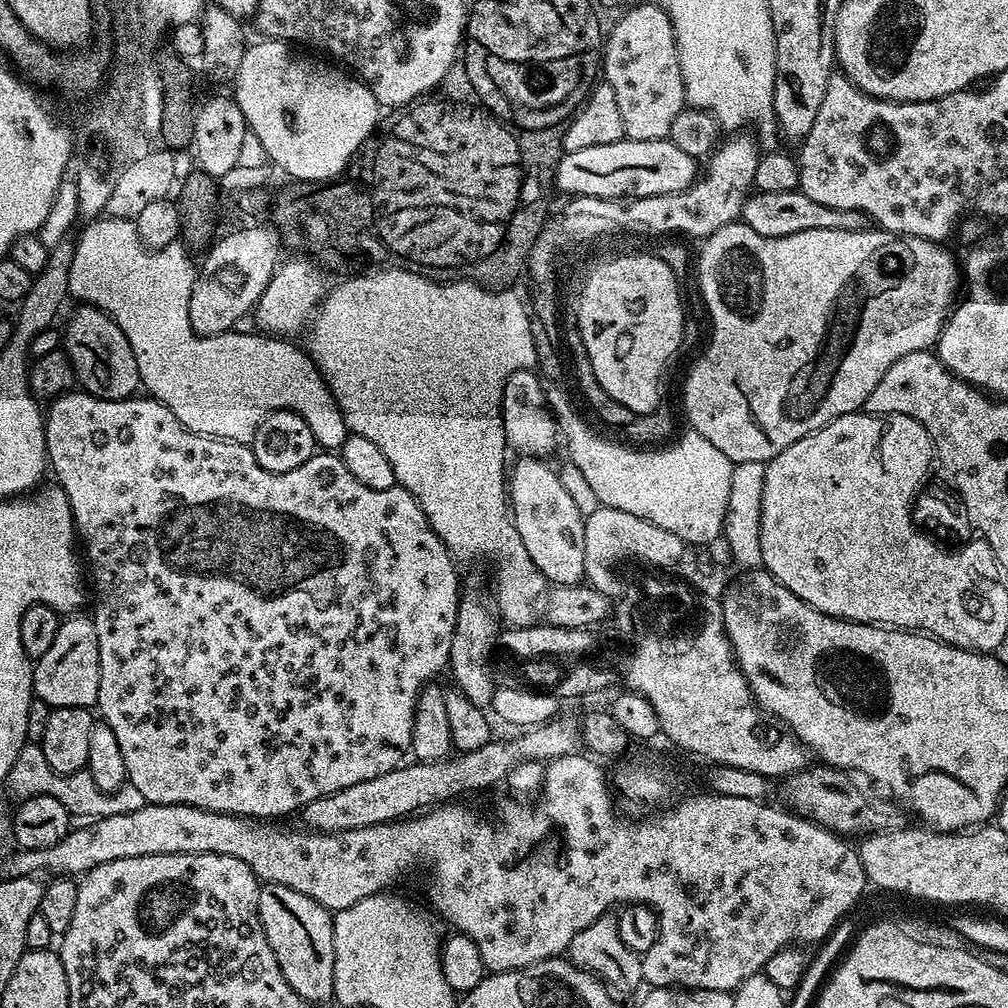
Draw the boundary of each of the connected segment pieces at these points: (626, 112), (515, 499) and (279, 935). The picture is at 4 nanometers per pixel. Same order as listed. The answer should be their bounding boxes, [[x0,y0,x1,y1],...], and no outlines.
[[602,3,686,140],[506,455,586,584],[258,883,335,1006]]

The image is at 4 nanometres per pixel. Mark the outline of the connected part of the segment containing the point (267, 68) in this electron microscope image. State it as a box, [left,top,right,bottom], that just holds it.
[232,38,380,182]

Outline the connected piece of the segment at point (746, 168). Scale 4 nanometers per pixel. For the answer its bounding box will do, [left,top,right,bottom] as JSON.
[572,132,762,240]

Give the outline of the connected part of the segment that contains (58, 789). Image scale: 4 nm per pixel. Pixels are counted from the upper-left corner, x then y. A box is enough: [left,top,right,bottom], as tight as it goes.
[6,743,145,818]

